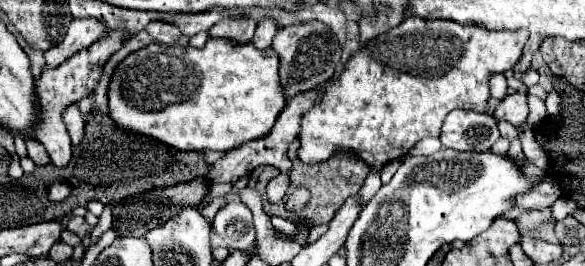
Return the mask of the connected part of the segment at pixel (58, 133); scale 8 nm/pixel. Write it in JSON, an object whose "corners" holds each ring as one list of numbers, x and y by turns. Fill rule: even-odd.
{"corners":[[107,33,99,39,99,43,93,43,89,49,83,49,79,53,75,53,71,59,67,59,63,65,55,67,55,69,45,69,45,73,41,75,41,79,37,81,37,97,39,97,39,107,41,107,41,121,35,129,37,141,41,141,51,157,51,163,57,167,65,167,69,163,71,157,71,141,69,141,69,133,65,129,65,123,61,121,61,113,65,111,67,105,75,103,77,99,85,97,89,91,95,89,99,77,101,77,101,69,103,63,109,59,111,53,115,53,121,43,123,43,123,33]]}

